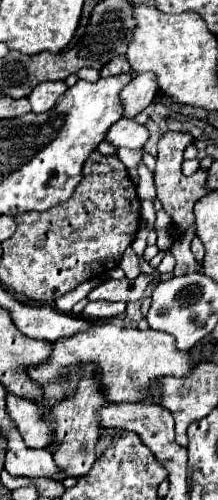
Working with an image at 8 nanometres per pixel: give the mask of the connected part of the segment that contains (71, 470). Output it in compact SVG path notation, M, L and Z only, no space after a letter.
M93 366L83 368L83 378L77 386L75 398L63 400L57 406L43 404L43 408L47 408L47 420L51 420L51 426L55 428L55 436L59 438L59 448L55 450L53 458L59 464L59 468L63 468L63 472L67 472L67 476L79 478L91 470L91 466L95 462L95 444L97 444L97 438L101 434L95 412L103 404L109 404L109 400L103 396L103 392L99 388L99 380L93 374Z

